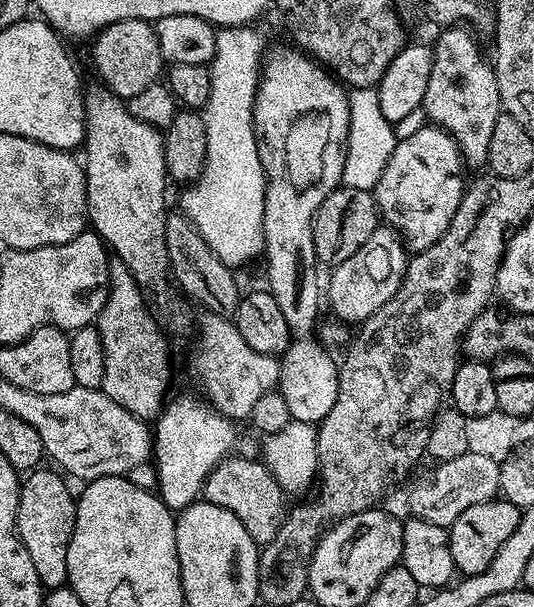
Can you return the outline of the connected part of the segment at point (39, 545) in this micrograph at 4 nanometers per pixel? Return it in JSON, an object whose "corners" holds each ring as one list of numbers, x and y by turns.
{"corners":[[38,468,28,475,29,478,20,483,21,495,17,505,17,535,21,538,23,548,31,555,31,564,35,564,35,572,39,572,39,580,46,591,58,590,68,583,67,548,71,544,71,536,75,528,77,515,77,498,69,491,56,469]]}

